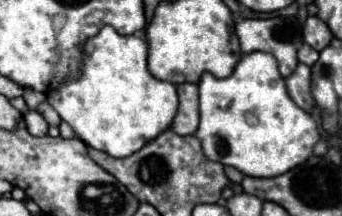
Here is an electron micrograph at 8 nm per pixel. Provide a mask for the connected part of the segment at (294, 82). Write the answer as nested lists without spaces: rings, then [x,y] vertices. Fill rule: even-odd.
[[[298,64],[298,68],[286,78],[286,88],[290,98],[306,112],[314,110],[314,100],[310,94],[310,66]]]

